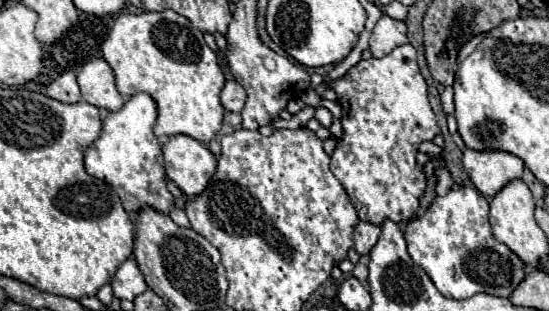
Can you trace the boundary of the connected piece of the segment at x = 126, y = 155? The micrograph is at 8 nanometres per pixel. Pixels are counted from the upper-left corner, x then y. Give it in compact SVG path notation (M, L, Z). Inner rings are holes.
M147 93L129 97L123 109L109 113L103 121L103 133L93 143L93 149L85 151L85 169L89 175L103 179L119 195L127 211L139 211L143 207L155 207L155 211L169 211L175 207L175 197L167 189L167 173L163 163L161 145L153 133L157 119L157 103Z

